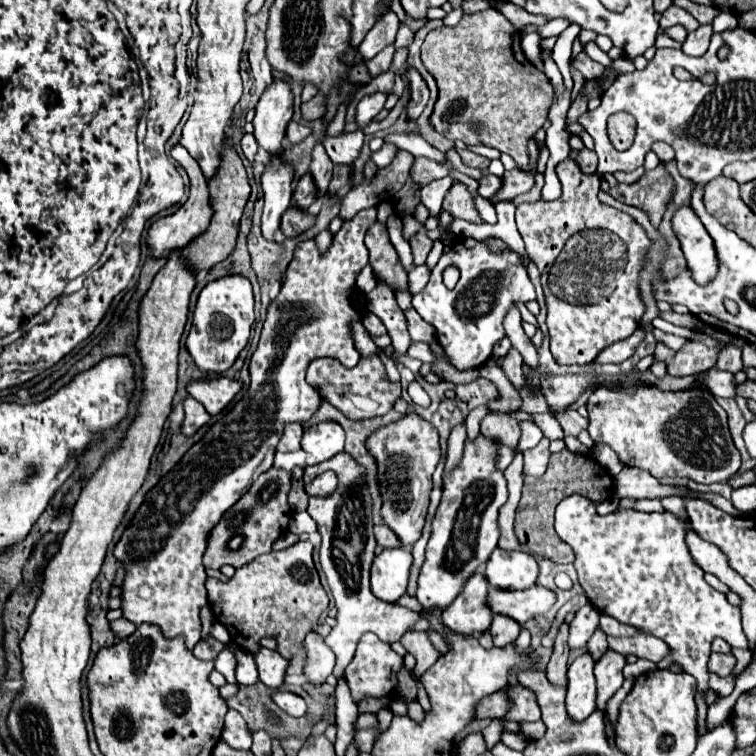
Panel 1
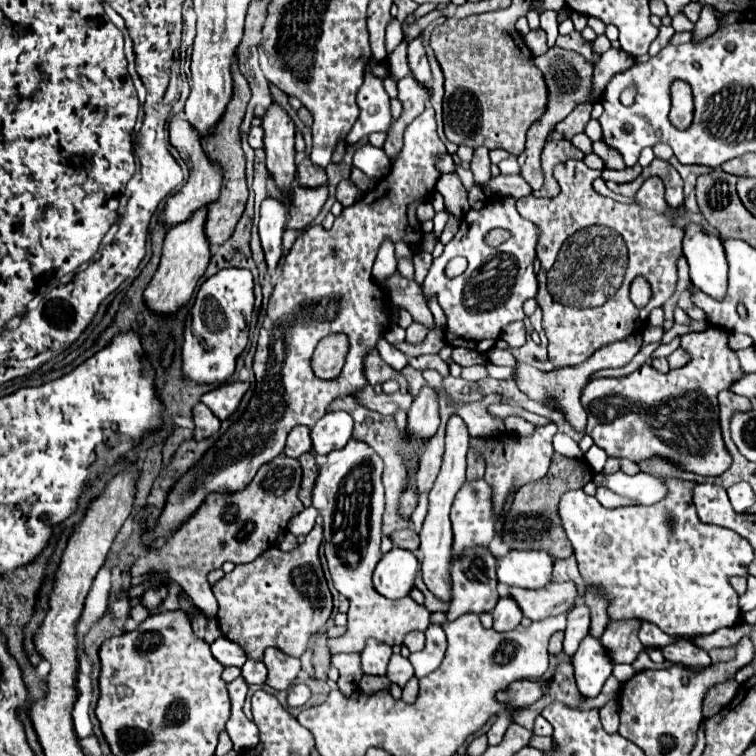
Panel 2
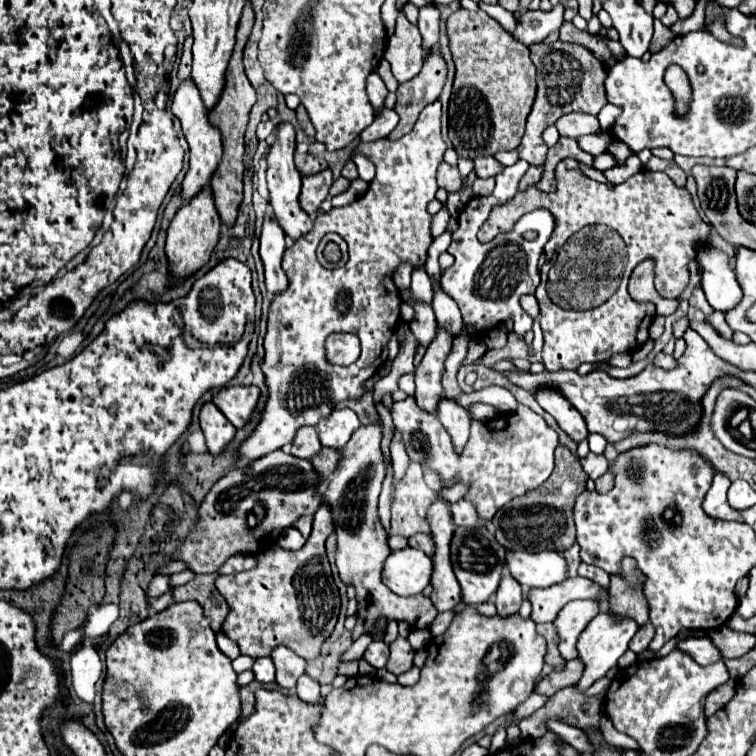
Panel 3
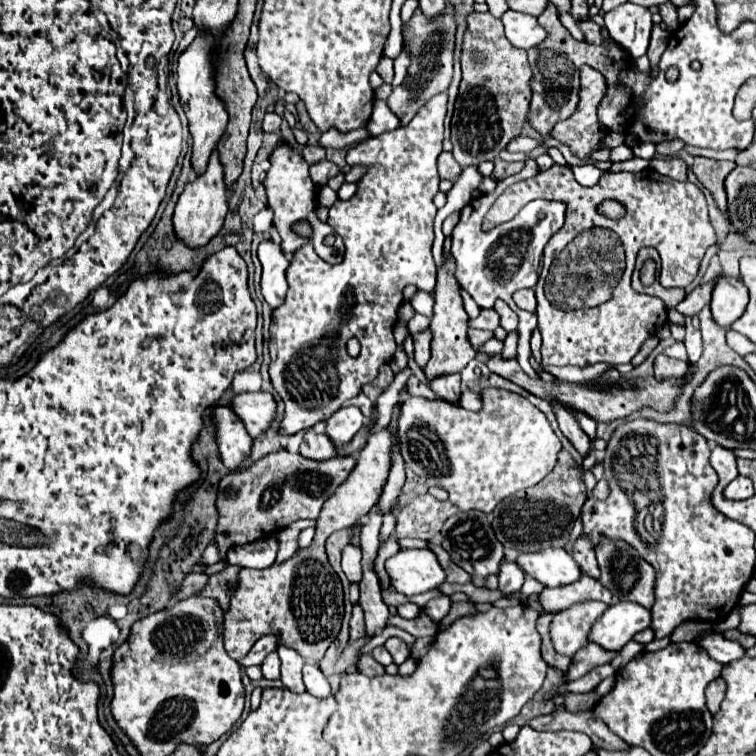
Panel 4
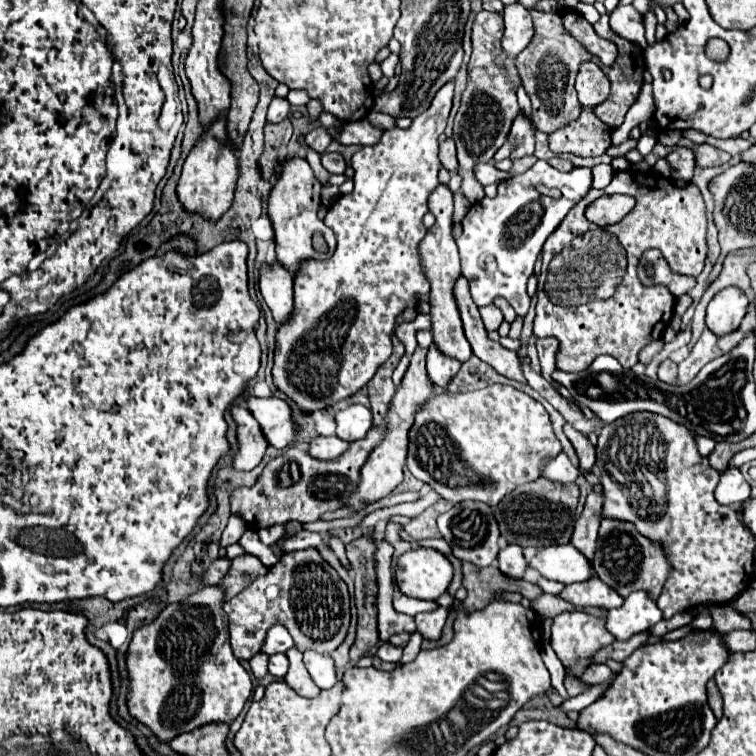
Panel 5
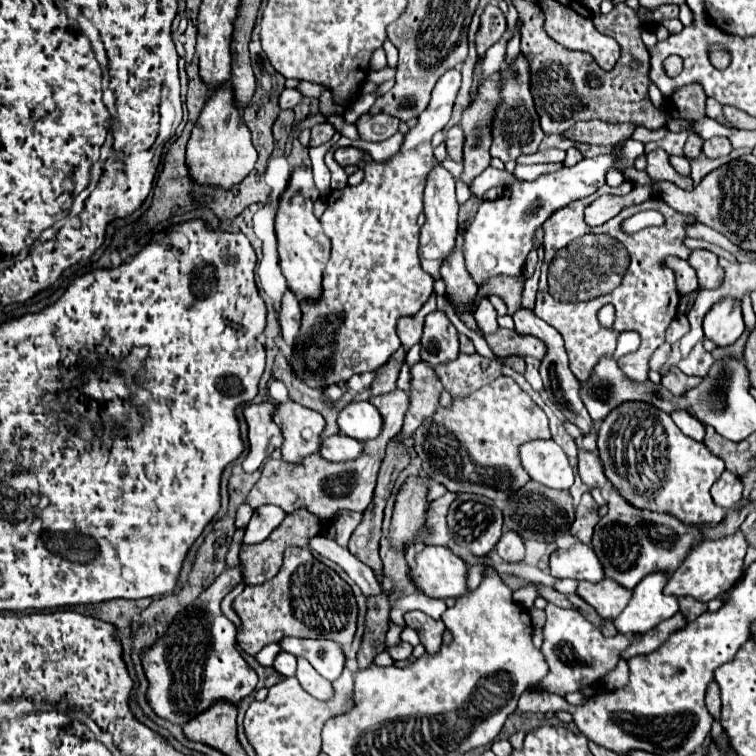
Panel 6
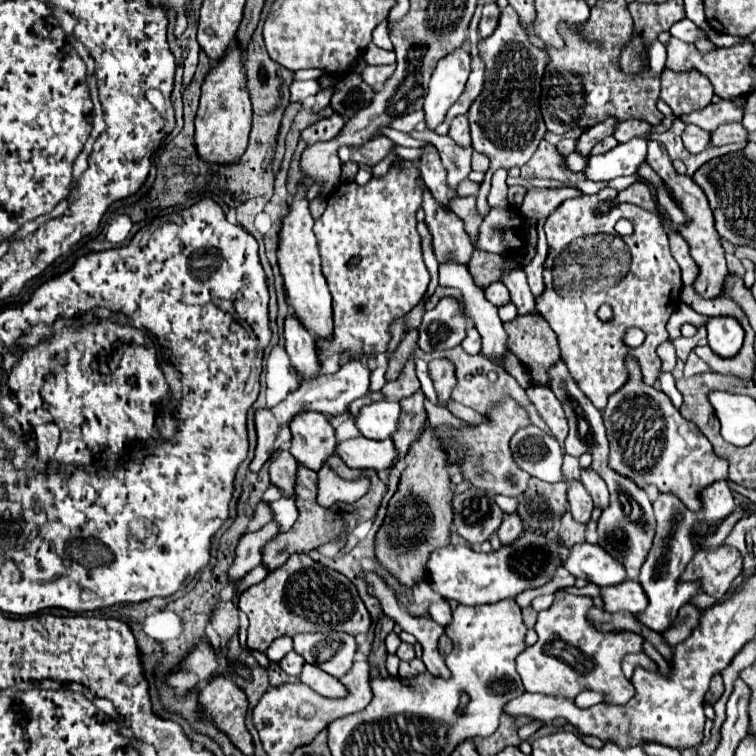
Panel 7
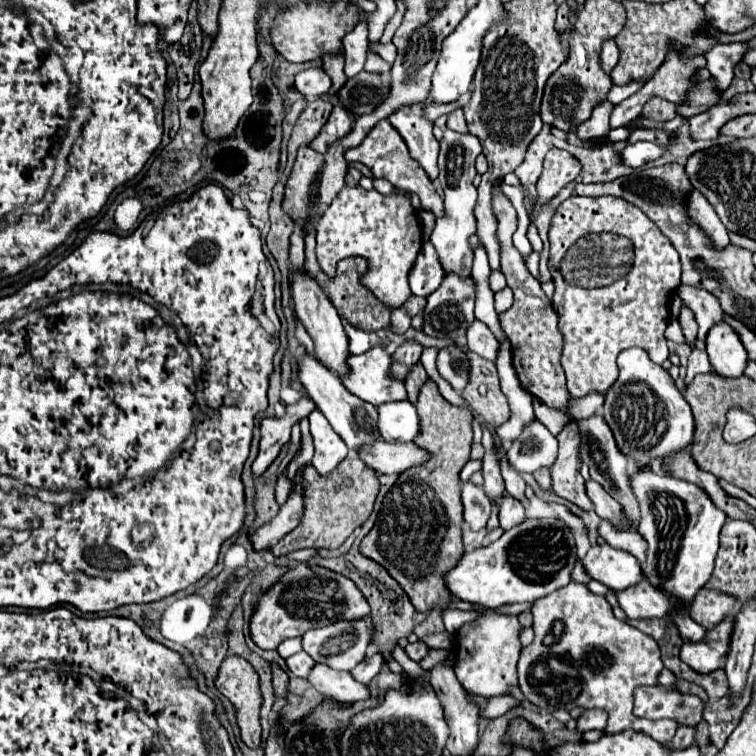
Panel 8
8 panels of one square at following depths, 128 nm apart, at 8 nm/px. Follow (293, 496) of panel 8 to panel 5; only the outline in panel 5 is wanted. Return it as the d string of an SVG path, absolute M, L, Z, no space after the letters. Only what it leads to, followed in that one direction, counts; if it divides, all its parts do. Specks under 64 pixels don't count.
M204 586L202 590L194 592L192 596L188 596L184 602L178 602L178 604L170 604L152 624L148 626L142 626L134 632L134 638L130 642L130 648L128 648L128 676L130 676L130 694L128 694L128 708L130 708L130 714L134 718L138 718L142 724L146 724L160 740L172 740L174 736L178 734L184 734L184 732L190 732L198 726L204 726L204 724L210 724L210 722L232 722L240 710L244 708L246 700L250 698L252 694L252 680L250 680L250 674L244 670L244 666L238 662L238 658L232 654L232 650L228 654L218 654L222 652L224 646L228 646L228 628L226 628L226 612L222 610L222 604L224 604L224 588L222 586Z

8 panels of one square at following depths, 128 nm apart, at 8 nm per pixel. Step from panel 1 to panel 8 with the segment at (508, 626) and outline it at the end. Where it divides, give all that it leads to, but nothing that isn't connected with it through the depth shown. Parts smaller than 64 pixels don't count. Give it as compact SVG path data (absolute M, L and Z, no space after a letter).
M502 496L500 500L500 526L504 530L520 524L524 520L524 506L514 496Z

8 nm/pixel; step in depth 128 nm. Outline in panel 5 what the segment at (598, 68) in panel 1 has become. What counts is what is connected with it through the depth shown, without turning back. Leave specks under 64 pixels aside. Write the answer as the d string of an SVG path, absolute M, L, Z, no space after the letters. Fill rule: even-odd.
M530 10L530 16L534 20L534 36L530 44L516 56L516 68L520 72L522 84L526 88L526 94L532 100L532 122L540 132L554 132L572 120L576 120L582 114L582 104L578 100L574 80L578 74L578 66L584 62L594 60L594 64L600 64L596 56L586 52L576 40L572 40L566 32L562 32L562 22L558 20L556 12L540 12ZM618 34L612 40L618 44L620 50L616 64L610 68L600 66L602 72L608 76L612 88L610 96L602 104L594 106L594 114L610 128L618 128L624 122L628 108L636 102L642 90L646 66L644 66L644 50L640 46L630 44Z

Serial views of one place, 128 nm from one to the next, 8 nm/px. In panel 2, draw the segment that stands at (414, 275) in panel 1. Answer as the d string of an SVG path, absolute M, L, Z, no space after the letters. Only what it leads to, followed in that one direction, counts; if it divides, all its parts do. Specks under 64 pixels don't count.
M420 252L414 256L414 268L416 268L416 282L424 282L426 274L428 274L428 268L432 264L432 254L428 252Z

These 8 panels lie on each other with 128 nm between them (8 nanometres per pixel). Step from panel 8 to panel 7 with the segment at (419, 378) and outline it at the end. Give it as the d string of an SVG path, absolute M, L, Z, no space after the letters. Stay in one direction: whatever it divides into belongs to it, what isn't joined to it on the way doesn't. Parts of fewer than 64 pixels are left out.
M418 390L412 396L402 398L400 404L402 404L402 428L398 428L398 432L394 434L394 446L398 448L398 456L404 458L410 448L410 440L418 436L422 424L426 422L424 392Z

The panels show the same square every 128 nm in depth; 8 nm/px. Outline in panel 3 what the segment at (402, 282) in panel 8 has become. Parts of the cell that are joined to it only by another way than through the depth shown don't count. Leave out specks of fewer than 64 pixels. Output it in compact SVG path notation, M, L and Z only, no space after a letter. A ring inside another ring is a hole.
M440 100L430 102L426 106L412 132L398 138L380 138L374 142L360 142L354 152L364 154L368 160L376 166L376 176L368 184L366 194L348 206L332 208L328 214L316 216L314 230L302 236L294 242L284 254L282 268L288 276L288 290L274 296L270 314L268 314L268 332L264 338L266 358L262 362L262 370L266 376L266 384L270 390L270 398L266 404L266 410L262 414L262 420L254 434L240 446L240 458L244 460L258 460L262 454L268 454L272 450L282 448L284 444L292 442L296 432L302 426L316 426L320 420L330 416L332 408L342 400L354 400L364 394L364 382L376 374L376 370L388 360L388 342L400 322L400 306L402 298L394 284L394 272L402 264L412 264L414 268L424 268L428 260L428 248L432 244L432 216L428 214L426 206L436 196L438 184L436 184L436 168L442 162L444 150L448 148L442 140L440 132L440 116L442 116L442 104ZM326 232L340 234L348 244L348 262L342 268L326 270L316 260L316 246L320 238ZM334 332L354 332L362 342L362 354L360 358L350 366L338 366L326 360L326 338Z

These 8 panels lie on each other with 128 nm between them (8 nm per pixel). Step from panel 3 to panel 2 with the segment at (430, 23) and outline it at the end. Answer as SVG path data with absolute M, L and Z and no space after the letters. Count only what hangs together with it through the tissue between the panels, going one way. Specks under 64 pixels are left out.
M422 34L416 36L408 46L408 62L410 62L414 78L422 80L422 84L430 84L432 72L430 72L430 64L428 64L428 58L426 58Z

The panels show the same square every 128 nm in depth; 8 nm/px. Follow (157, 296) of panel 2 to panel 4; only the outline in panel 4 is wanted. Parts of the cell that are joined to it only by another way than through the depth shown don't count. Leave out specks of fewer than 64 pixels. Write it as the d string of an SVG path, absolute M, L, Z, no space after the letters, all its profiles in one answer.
M214 150L210 156L210 162L206 166L206 172L198 174L194 180L186 182L184 192L180 194L180 198L176 202L174 232L188 246L204 246L222 228L226 212L228 212L228 192L226 192L226 182L224 182L224 166L220 162L218 150Z

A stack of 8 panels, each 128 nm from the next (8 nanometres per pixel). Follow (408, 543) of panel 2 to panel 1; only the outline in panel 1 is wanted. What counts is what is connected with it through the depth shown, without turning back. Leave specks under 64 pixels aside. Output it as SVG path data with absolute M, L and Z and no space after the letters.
M386 524L376 526L376 528L374 528L374 534L376 534L376 542L378 542L380 546L384 546L384 548L396 548L396 546L402 546L400 538L398 538L394 532L390 532L390 528L386 528Z

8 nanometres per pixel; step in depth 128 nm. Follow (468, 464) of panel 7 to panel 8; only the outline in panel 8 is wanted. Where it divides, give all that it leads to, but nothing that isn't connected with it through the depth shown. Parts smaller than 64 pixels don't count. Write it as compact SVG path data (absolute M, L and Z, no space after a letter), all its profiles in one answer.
M502 458L500 460L500 464L502 464L502 476L504 476L504 484L506 484L506 490L514 496L514 498L518 498L524 506L528 506L530 502L528 502L528 498L524 496L524 488L526 488L526 482L522 480L522 476L508 464L508 460L506 458Z

